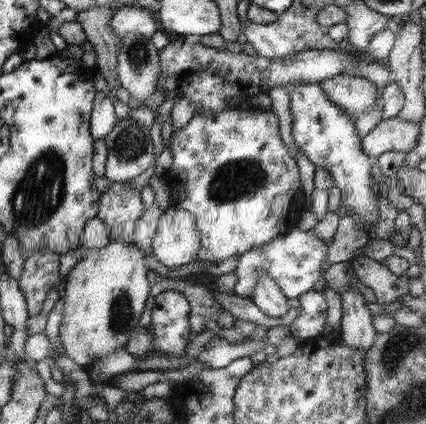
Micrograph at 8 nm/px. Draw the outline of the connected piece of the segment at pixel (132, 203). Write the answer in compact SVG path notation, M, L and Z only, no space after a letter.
M114 182L107 192L101 193L96 218L106 224L114 238L132 243L130 237L144 211L138 190L131 189L126 182Z

